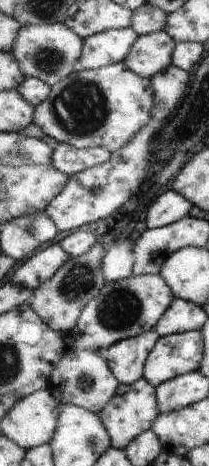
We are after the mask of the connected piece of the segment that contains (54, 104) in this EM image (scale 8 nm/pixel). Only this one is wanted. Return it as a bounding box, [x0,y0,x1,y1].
[35,61,157,154]

